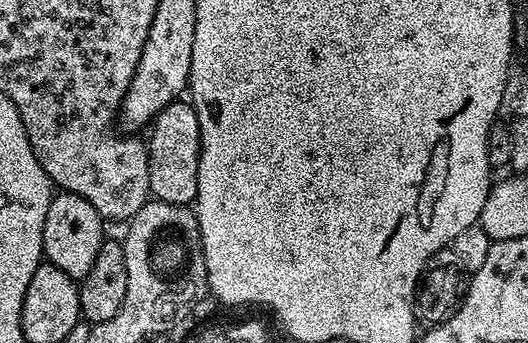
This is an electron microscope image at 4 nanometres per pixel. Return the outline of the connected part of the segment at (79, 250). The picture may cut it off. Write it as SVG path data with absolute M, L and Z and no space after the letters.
M57 193L46 212L46 224L42 232L44 258L62 268L66 276L77 280L84 279L98 257L98 248L106 240L104 226L105 219L100 217L90 200L82 200L82 196L77 194Z

